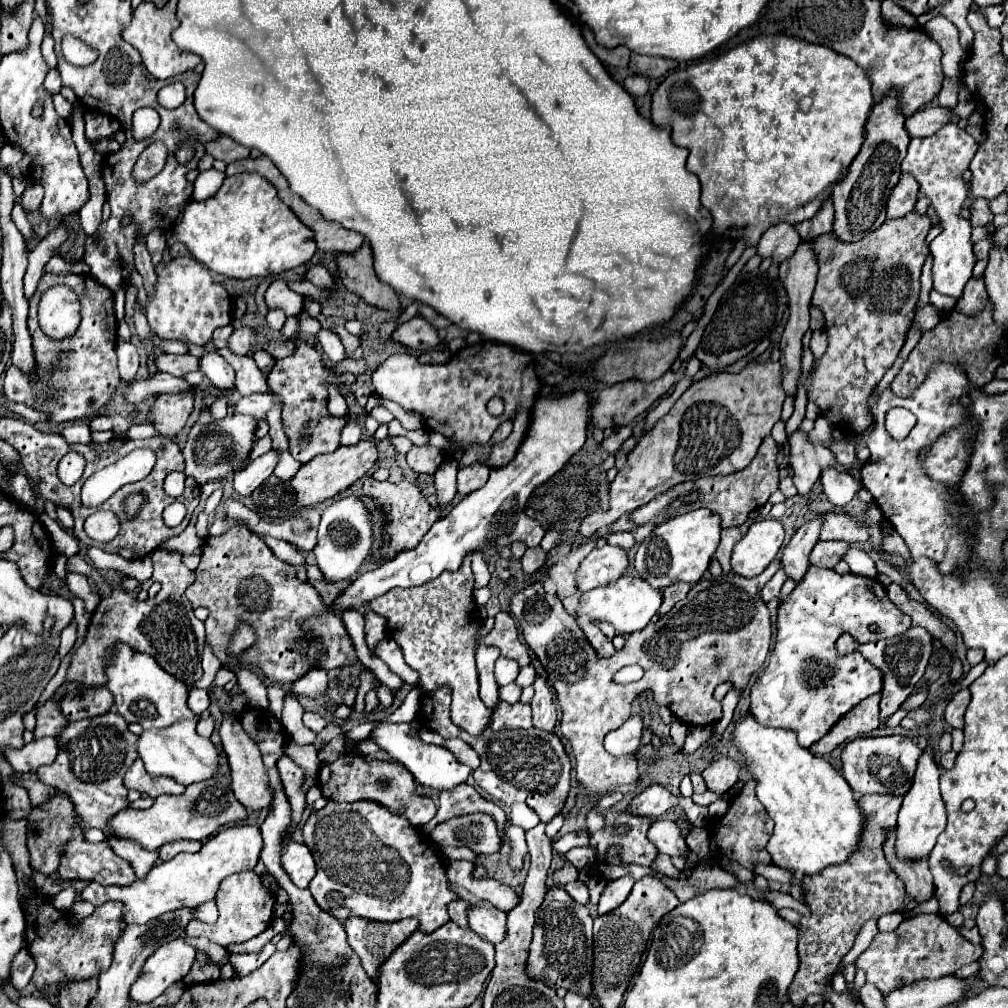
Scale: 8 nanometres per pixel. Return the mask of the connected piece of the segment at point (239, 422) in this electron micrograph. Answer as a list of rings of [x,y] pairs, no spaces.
[[[202,411],[198,423],[192,427],[186,447],[182,449],[184,459],[186,459],[186,471],[184,475],[194,477],[196,483],[204,485],[208,481],[216,481],[216,479],[224,479],[228,473],[238,471],[238,465],[246,459],[246,455],[250,453],[254,441],[252,441],[252,427],[256,427],[256,423],[252,423],[252,419],[248,419],[248,415],[228,415],[220,421],[210,417],[210,411]]]

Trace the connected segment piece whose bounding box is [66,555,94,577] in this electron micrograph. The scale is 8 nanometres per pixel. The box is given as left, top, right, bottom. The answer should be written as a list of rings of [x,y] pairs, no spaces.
[[[76,555],[76,557],[70,557],[68,559],[68,563],[66,563],[66,569],[68,571],[76,571],[76,573],[82,573],[82,575],[92,575],[94,573],[94,569],[80,557],[80,555]]]

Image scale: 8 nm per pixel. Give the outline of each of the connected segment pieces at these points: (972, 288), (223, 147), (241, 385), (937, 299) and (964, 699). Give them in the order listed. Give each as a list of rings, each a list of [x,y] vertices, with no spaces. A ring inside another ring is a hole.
[[[972,277],[966,283],[964,295],[956,303],[956,307],[960,307],[960,311],[968,311],[968,315],[972,315],[972,311],[980,311],[980,307],[984,307],[986,299],[988,299],[988,293],[986,293],[986,287],[984,287],[984,279]]]
[[[220,135],[216,141],[210,141],[204,145],[206,153],[212,155],[214,159],[222,159],[224,163],[232,163],[232,161],[238,161],[238,159],[246,159],[246,157],[260,157],[260,151],[258,149],[250,149],[250,147],[244,147],[240,143],[236,143],[232,137],[228,135]]]
[[[218,349],[218,353],[234,367],[236,371],[236,389],[240,393],[268,393],[268,385],[266,385],[266,377],[264,373],[258,369],[258,365],[254,363],[252,357],[236,357],[232,355],[232,351],[226,351],[224,349]]]
[[[932,291],[932,293],[930,293],[930,303],[942,313],[942,311],[952,311],[954,299],[952,299],[952,297],[944,297],[944,295],[940,295],[938,291]]]
[[[962,689],[946,705],[944,719],[946,719],[946,723],[952,729],[964,729],[964,713],[966,713],[968,703],[970,703],[970,691],[968,689]]]

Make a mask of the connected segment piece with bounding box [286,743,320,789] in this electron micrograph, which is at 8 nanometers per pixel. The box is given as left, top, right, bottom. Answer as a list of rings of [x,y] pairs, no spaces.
[[[288,743],[286,747],[286,755],[294,761],[294,763],[300,763],[304,769],[306,769],[306,775],[308,775],[308,783],[306,783],[306,789],[310,789],[314,785],[314,777],[316,777],[316,771],[318,771],[318,749],[314,743],[310,745],[298,745],[298,743]]]

